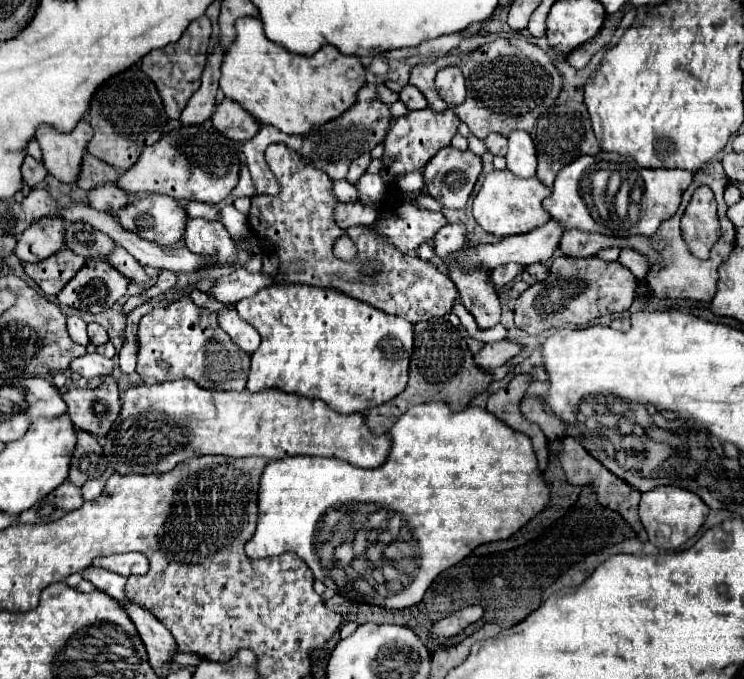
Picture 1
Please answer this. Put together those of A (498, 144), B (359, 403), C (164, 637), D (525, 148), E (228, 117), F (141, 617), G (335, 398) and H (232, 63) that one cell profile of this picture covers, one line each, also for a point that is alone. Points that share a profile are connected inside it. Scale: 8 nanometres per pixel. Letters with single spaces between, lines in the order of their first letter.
A
B G
C F
D
E
H

